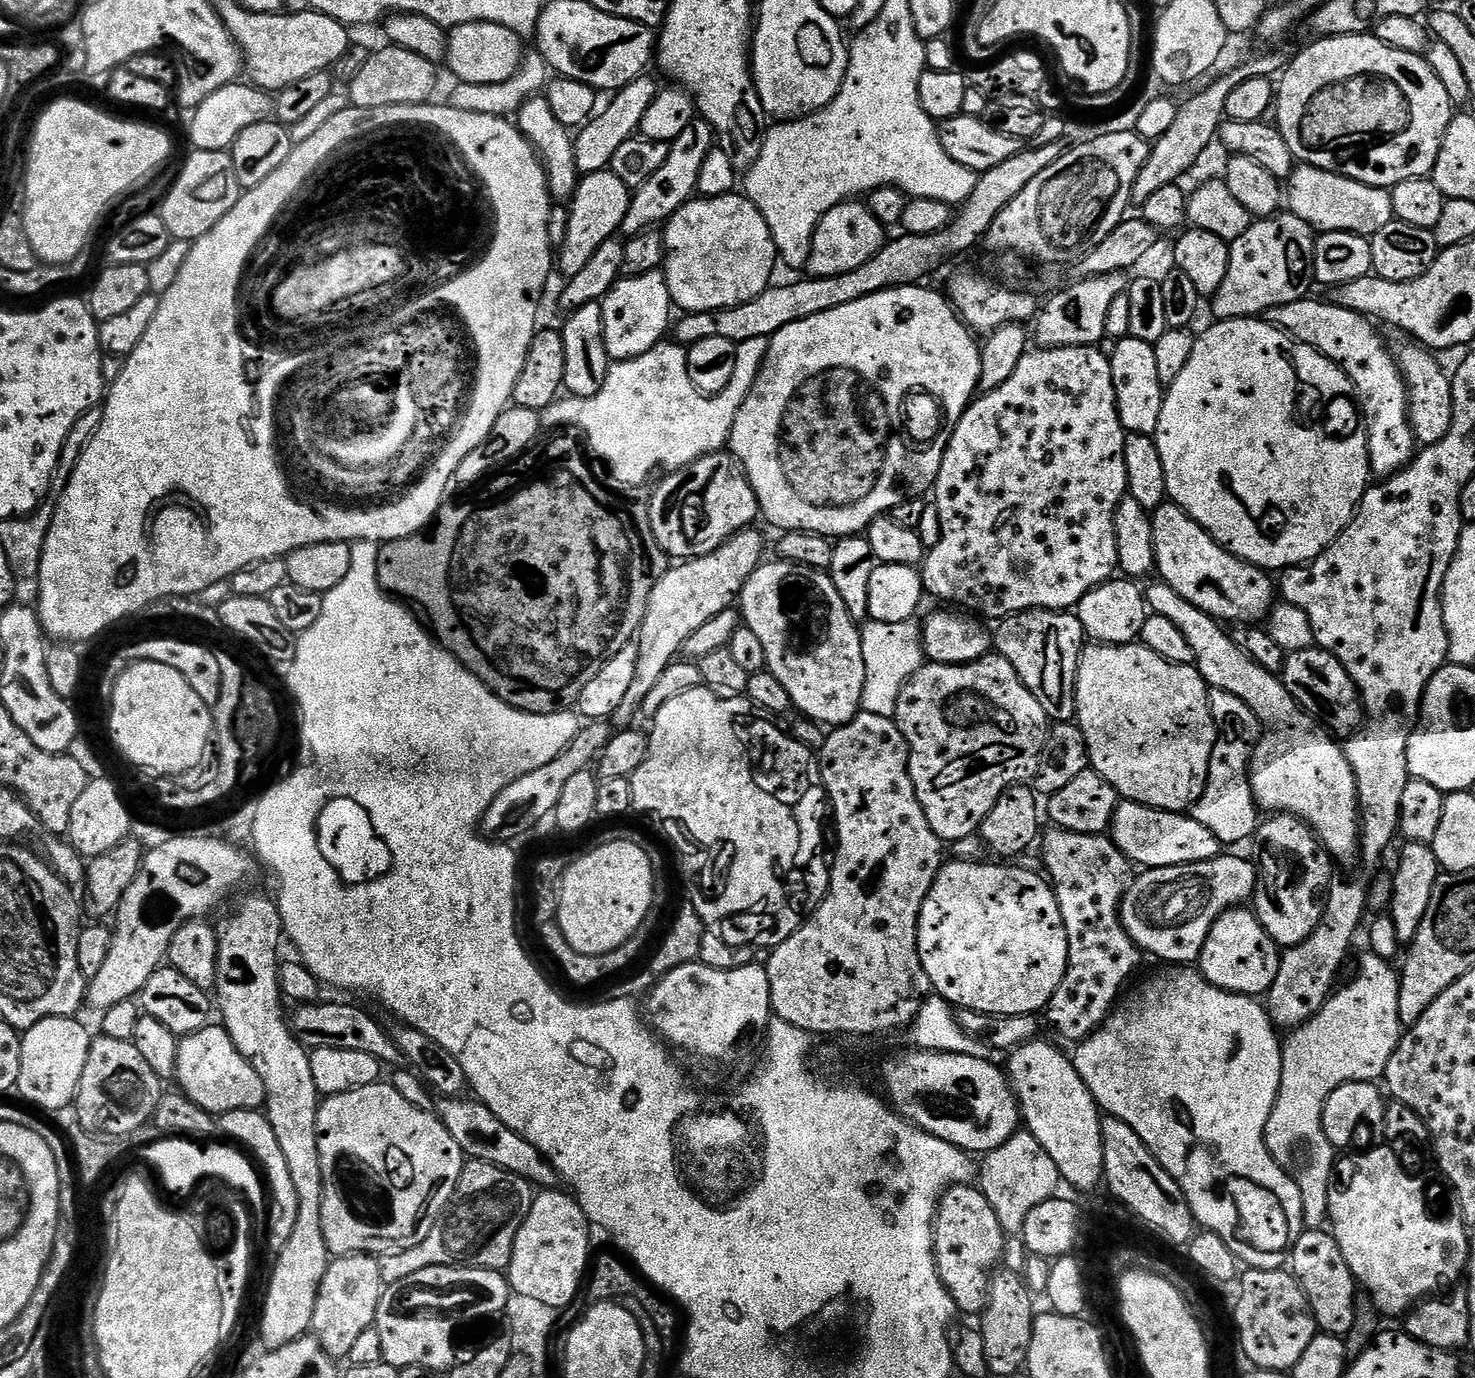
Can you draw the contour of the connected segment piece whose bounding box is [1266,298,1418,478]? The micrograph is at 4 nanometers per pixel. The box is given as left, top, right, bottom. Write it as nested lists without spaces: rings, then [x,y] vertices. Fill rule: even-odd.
[[[1305,298],[1298,302],[1290,302],[1286,306],[1272,308],[1266,314],[1268,323],[1280,328],[1293,340],[1318,350],[1326,358],[1330,358],[1350,378],[1356,391],[1356,403],[1364,416],[1364,429],[1368,432],[1368,465],[1372,467],[1372,476],[1387,478],[1400,471],[1405,464],[1412,462],[1418,451],[1416,436],[1412,433],[1412,424],[1408,421],[1408,389],[1404,387],[1404,376],[1396,364],[1396,358],[1386,347],[1386,340],[1375,332],[1373,321],[1366,316],[1346,310],[1327,299],[1312,300]]]

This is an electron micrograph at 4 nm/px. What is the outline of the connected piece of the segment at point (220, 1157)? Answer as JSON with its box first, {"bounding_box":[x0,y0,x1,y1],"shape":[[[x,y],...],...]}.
{"bounding_box":[143,1138,262,1201],"shape":[[[162,1138],[157,1144],[149,1144],[143,1149],[144,1160],[150,1167],[156,1168],[164,1188],[188,1188],[188,1184],[192,1184],[196,1176],[204,1176],[204,1172],[216,1172],[216,1176],[228,1176],[232,1184],[240,1184],[240,1188],[247,1188],[244,1196],[249,1201],[258,1199],[259,1188],[262,1188],[262,1176],[254,1167],[253,1161],[243,1151],[227,1143],[211,1144],[201,1146],[188,1138]]]}

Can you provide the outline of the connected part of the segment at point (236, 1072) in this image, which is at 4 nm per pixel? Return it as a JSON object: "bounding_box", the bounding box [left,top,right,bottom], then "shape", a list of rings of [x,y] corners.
{"bounding_box":[174,1026,264,1114],"shape":[[[209,1026],[180,1040],[174,1080],[180,1083],[177,1084],[179,1091],[202,1106],[202,1110],[213,1114],[259,1109],[264,1103],[264,1087],[258,1070],[238,1054],[238,1046],[234,1046],[223,1026]]]}

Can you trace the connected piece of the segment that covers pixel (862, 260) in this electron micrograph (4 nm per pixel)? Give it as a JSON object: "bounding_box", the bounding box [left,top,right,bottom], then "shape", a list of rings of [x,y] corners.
{"bounding_box":[806,202,886,277],"shape":[[[845,202],[834,206],[818,222],[816,233],[812,236],[810,258],[806,265],[809,277],[833,276],[834,274],[850,274],[850,270],[858,270],[886,243],[886,229],[870,214],[867,203]]]}

